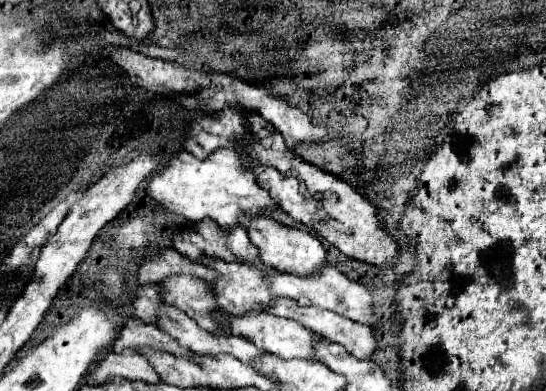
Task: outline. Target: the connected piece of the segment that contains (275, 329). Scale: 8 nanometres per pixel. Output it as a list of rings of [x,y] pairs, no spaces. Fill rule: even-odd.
[[[267,311],[261,313],[247,313],[243,317],[227,317],[227,325],[229,325],[229,333],[231,335],[243,335],[245,339],[253,341],[261,351],[273,353],[277,357],[283,359],[295,359],[295,357],[313,357],[313,341],[317,339],[309,329],[297,325],[295,321],[283,319],[283,317],[275,317]]]

